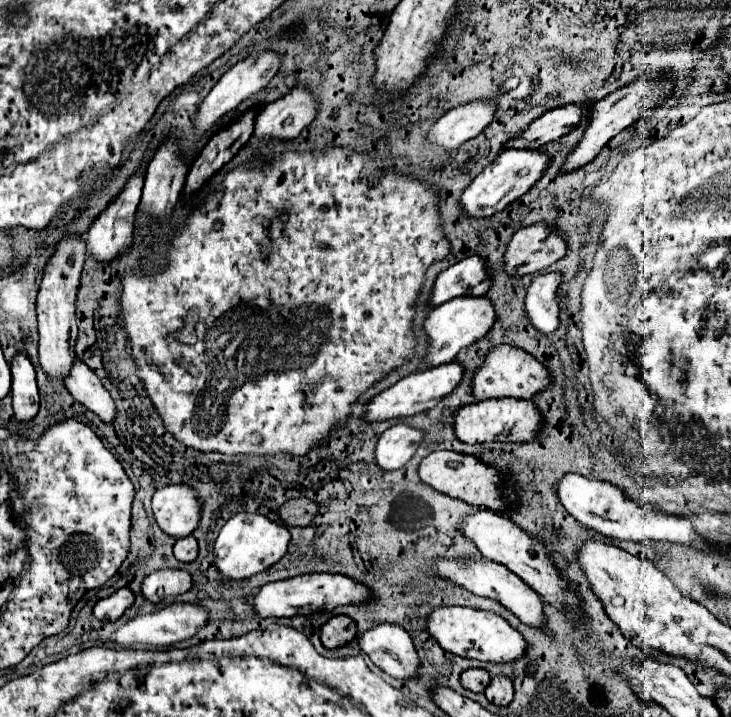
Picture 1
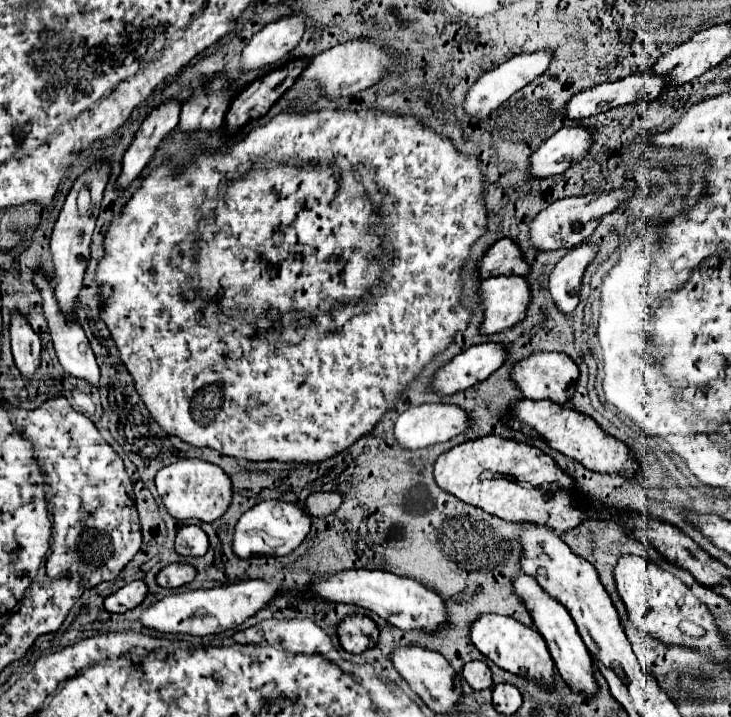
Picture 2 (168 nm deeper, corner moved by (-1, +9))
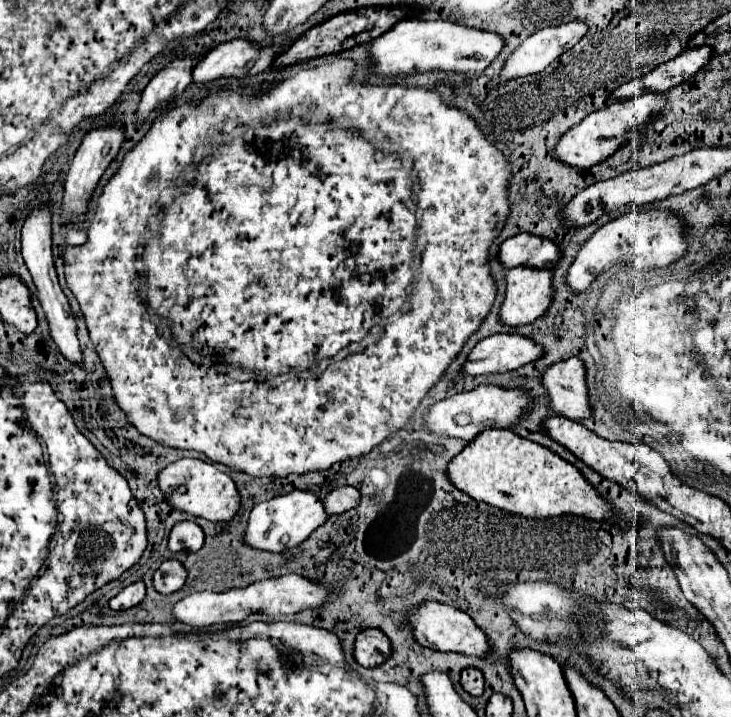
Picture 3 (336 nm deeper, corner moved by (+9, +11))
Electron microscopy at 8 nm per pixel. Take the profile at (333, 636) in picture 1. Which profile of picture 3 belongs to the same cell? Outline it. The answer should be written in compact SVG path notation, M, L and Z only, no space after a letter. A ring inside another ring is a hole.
M362 629L354 641L354 659L362 667L376 667L386 661L390 641L380 629Z

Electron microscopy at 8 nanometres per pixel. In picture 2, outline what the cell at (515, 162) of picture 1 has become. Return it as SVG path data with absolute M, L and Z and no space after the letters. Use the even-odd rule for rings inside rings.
M562 127L546 139L532 155L530 175L536 179L564 173L588 157L594 143L594 131L588 127Z

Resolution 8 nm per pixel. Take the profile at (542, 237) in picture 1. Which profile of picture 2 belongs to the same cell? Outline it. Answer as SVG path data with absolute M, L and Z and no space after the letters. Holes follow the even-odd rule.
M616 189L610 193L598 193L598 195L582 195L582 197L566 197L560 199L556 203L552 203L548 209L542 211L542 215L538 215L532 223L530 223L530 235L532 235L532 245L536 249L548 251L548 249L560 249L560 247L576 247L580 243L584 243L586 239L590 239L590 235L594 233L594 229L598 227L598 223L602 221L604 215L616 211L622 201L630 199L634 195L634 189Z

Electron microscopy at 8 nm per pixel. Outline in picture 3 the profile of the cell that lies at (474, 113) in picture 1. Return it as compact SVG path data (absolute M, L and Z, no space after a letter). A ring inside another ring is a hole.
M580 21L564 23L560 27L540 29L530 35L520 47L516 47L502 65L500 81L512 81L544 71L564 51L568 51L588 31Z

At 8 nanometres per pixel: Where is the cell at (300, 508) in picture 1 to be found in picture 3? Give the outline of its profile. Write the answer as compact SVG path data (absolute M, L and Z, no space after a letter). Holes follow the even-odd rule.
M338 487L322 499L322 505L328 515L334 515L334 513L344 513L356 507L358 499L360 499L360 493L354 487Z

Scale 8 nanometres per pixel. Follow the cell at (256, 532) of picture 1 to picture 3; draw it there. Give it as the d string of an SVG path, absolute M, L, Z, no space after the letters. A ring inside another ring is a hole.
M292 491L286 495L278 495L274 499L258 503L250 517L244 531L244 543L254 549L262 551L284 551L294 545L300 545L308 535L320 527L328 515L324 513L324 507L320 505L320 499L308 491Z

